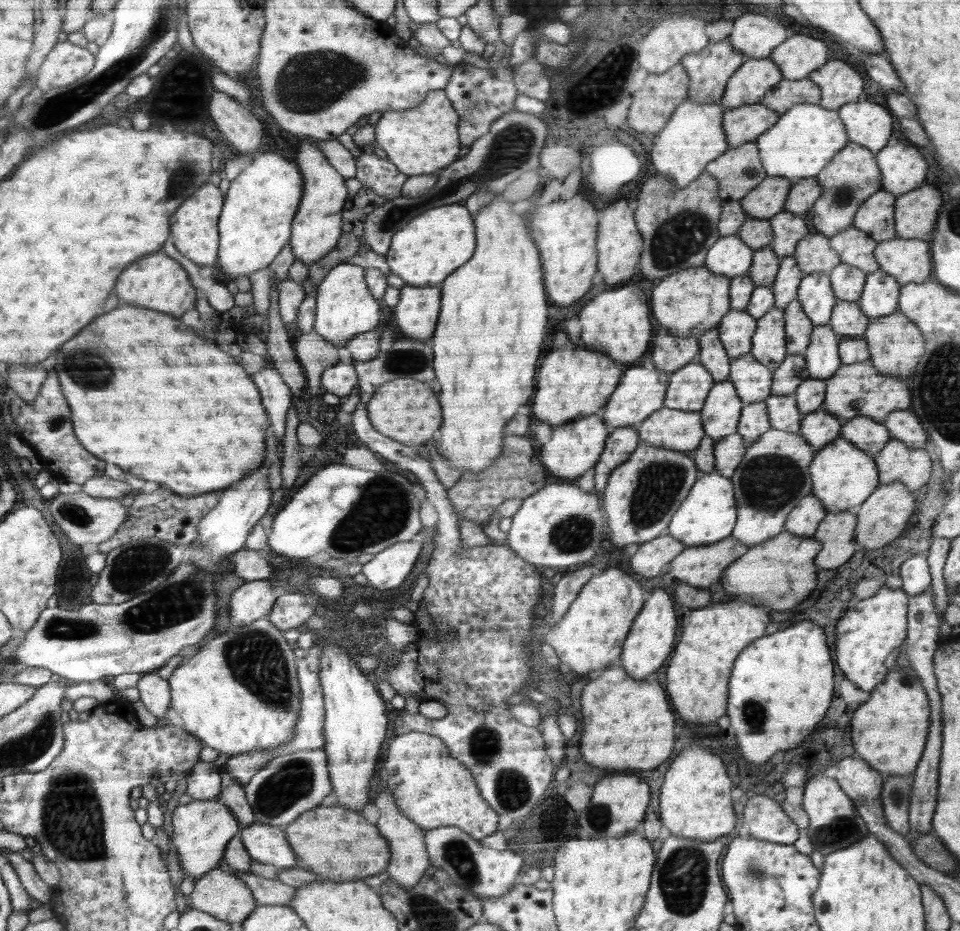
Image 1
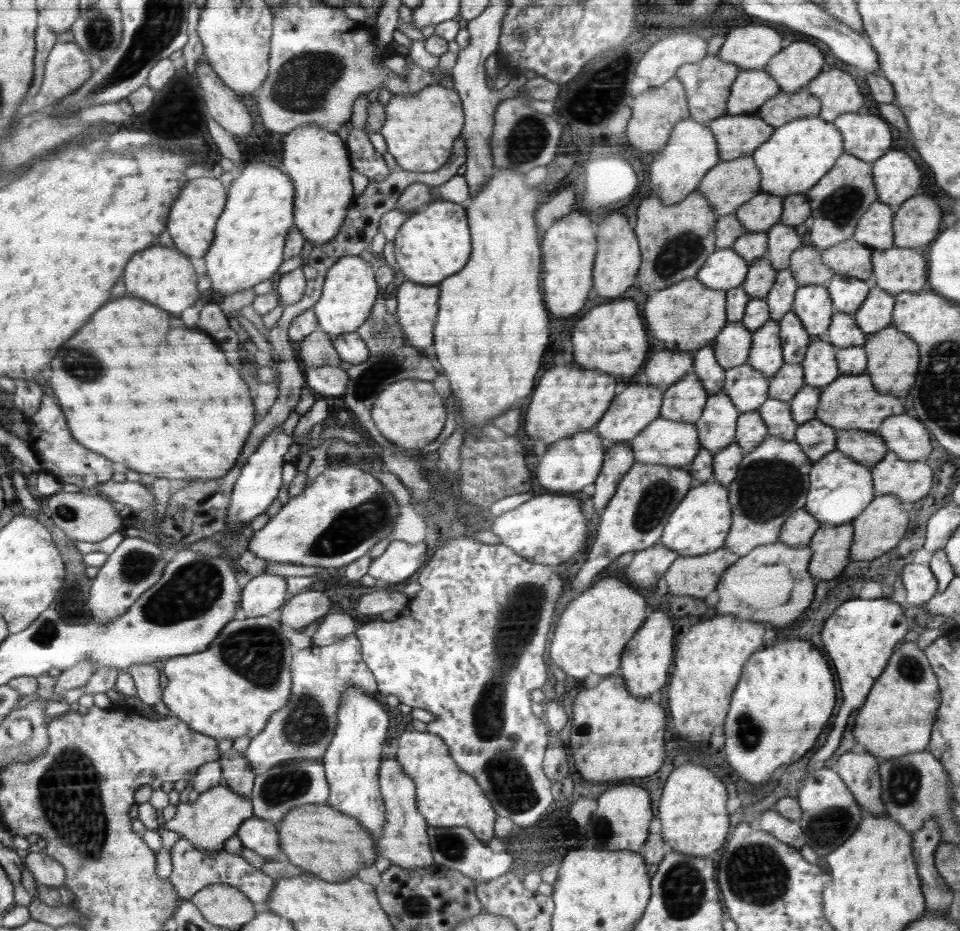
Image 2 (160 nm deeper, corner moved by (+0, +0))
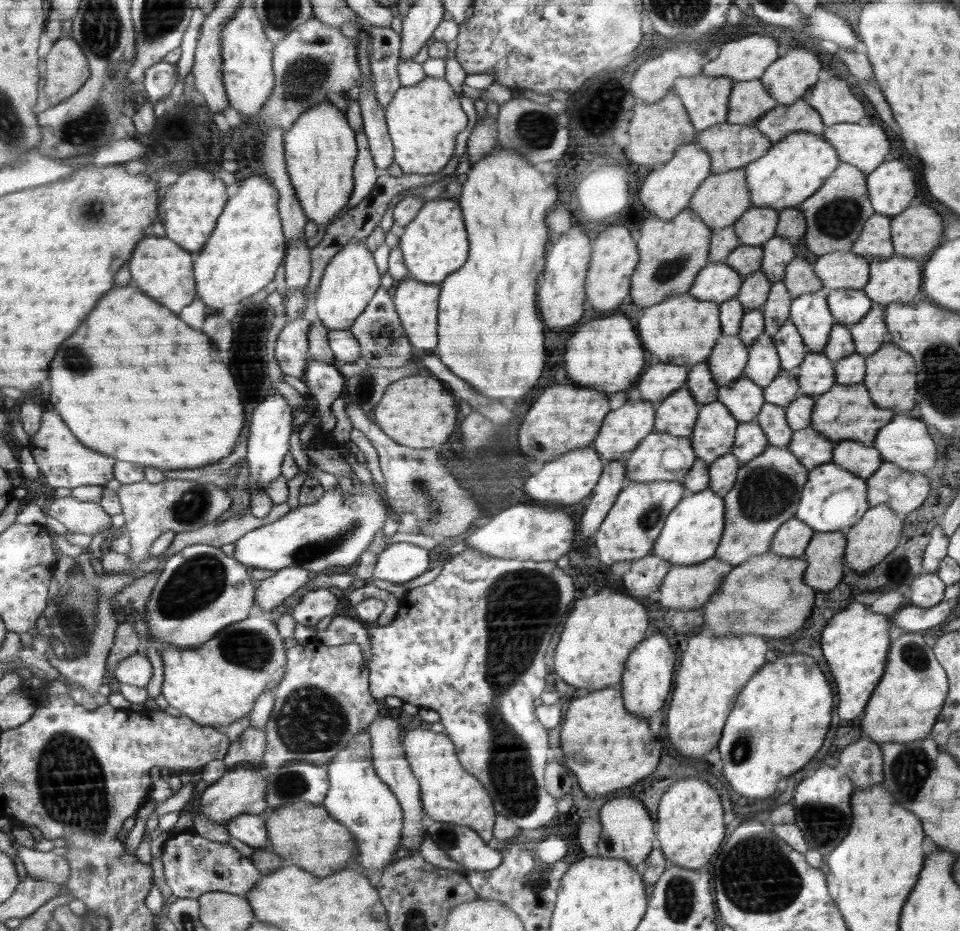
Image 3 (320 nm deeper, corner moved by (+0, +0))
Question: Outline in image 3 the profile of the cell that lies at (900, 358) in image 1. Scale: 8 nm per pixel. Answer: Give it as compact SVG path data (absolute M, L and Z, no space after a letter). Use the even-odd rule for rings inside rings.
M888 340L880 345L874 354L866 356L863 383L869 389L873 403L882 408L889 408L895 413L914 410L917 403L916 368L913 356Z

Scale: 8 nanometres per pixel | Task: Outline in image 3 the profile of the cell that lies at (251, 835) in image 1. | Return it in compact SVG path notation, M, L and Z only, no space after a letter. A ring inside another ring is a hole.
M244 814L235 816L226 824L227 831L252 848L264 849L269 839L265 818L260 815Z

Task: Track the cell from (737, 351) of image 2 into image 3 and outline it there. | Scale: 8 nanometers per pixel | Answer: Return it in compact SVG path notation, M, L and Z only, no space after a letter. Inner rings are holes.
M721 335L717 346L706 360L717 385L726 386L744 374L748 366L749 347L744 346L739 335Z

